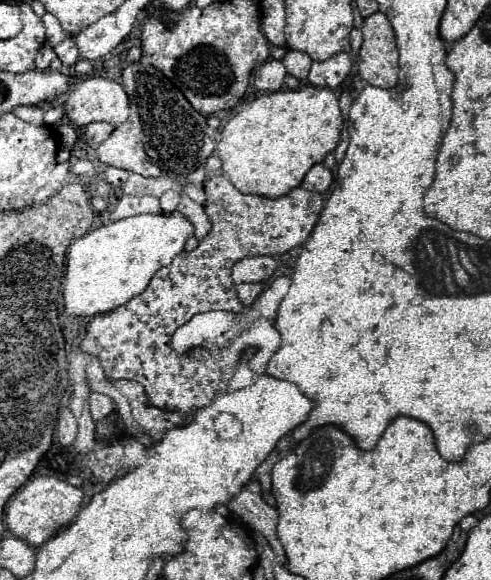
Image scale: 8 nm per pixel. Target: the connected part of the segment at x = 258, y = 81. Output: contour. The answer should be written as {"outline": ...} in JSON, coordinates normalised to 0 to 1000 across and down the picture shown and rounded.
{"outline":[[[544,103],[532,117],[515,128],[515,145],[532,159],[564,159],[580,152],[585,121],[572,103]]]}

